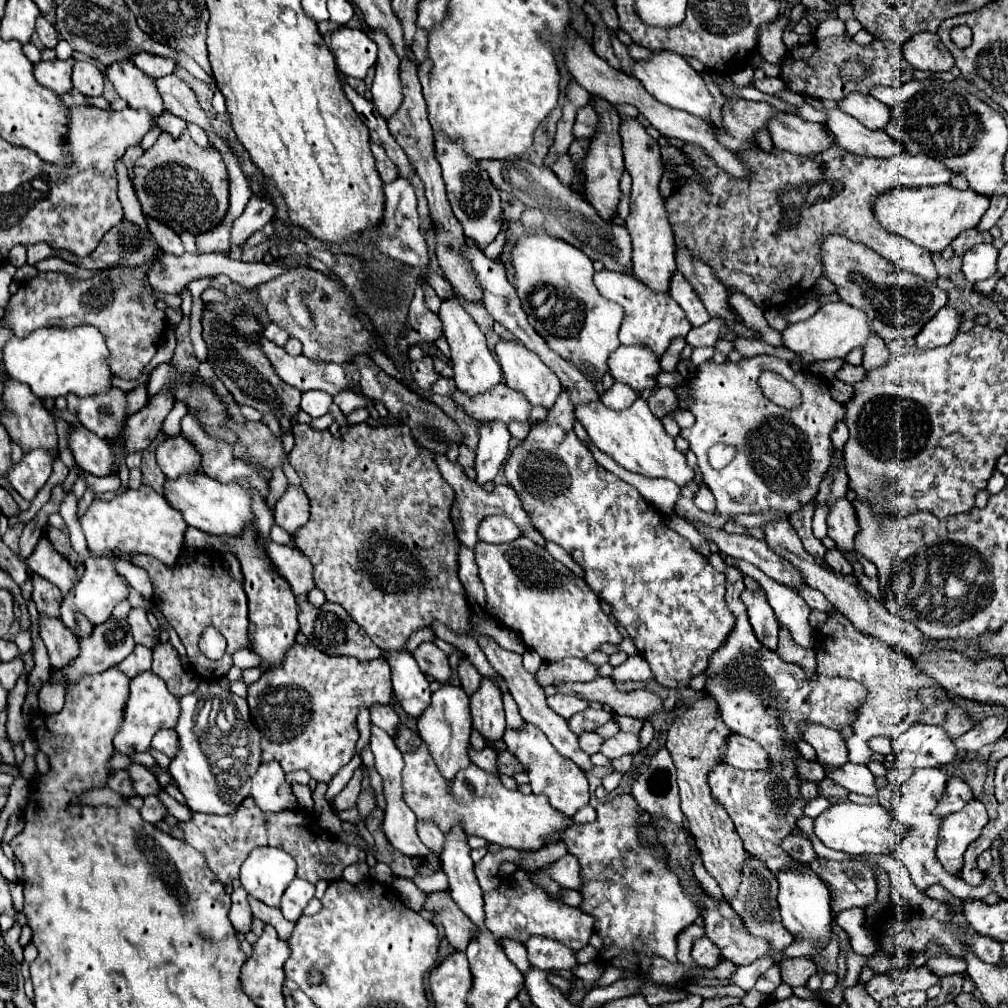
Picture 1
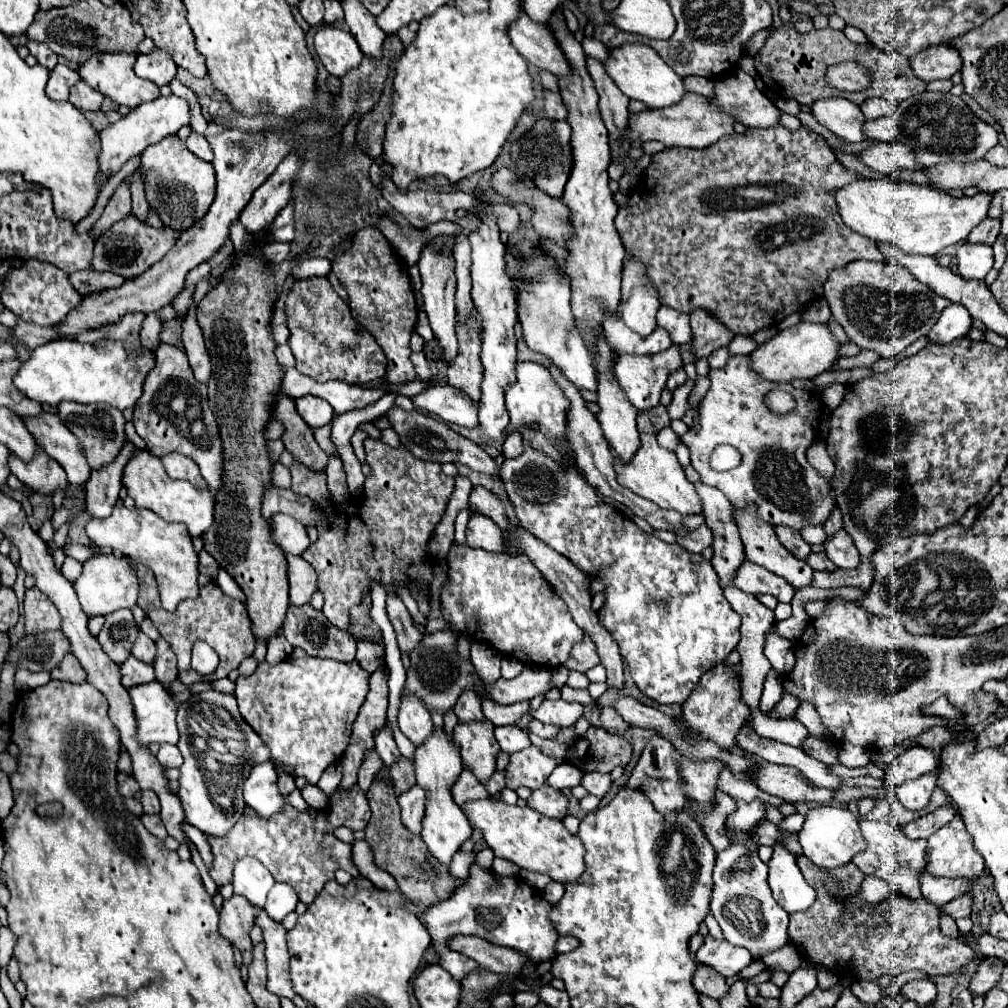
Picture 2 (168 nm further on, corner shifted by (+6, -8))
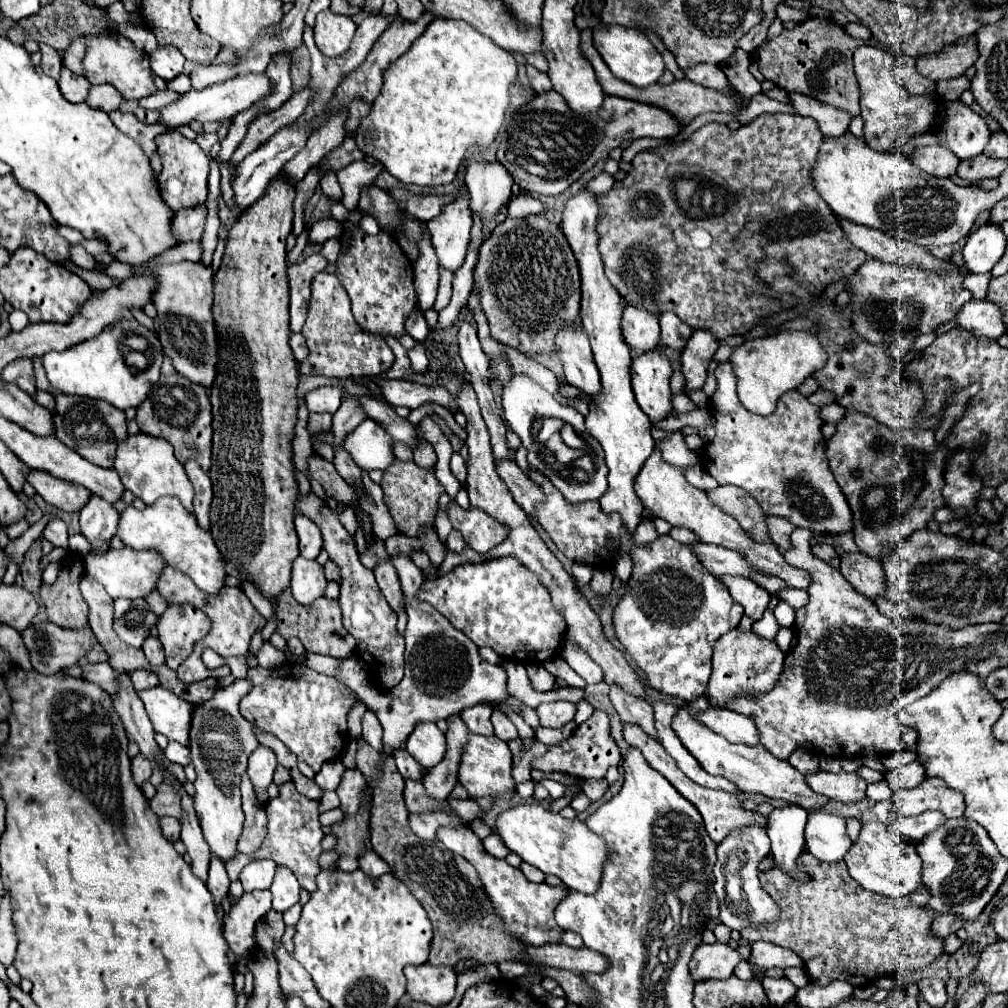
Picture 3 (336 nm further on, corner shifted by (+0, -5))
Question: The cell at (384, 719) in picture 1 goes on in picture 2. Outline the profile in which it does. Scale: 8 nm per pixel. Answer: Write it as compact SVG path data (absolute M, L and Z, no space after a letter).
M386 726L386 728L382 728L382 732L378 732L376 734L376 752L380 754L380 758L382 758L382 762L386 764L386 766L392 766L398 758L400 758L400 752L398 752L398 748L396 748L396 742L394 742L394 738L392 738L392 730Z

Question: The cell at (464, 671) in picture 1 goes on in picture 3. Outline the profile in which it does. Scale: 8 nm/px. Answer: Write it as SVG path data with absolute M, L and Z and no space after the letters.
M480 703L480 705L474 705L470 709L464 709L460 713L462 721L466 723L466 727L470 729L470 733L478 733L478 735L492 735L494 733L494 727L490 723L490 717L492 717L492 707L488 703Z

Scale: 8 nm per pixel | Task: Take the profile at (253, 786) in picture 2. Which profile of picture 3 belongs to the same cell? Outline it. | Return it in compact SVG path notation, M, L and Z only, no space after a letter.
M258 747L250 759L248 759L248 777L254 785L254 791L256 791L256 797L258 801L264 805L270 801L270 795L268 795L268 785L272 783L272 775L274 775L274 769L276 769L276 755L272 749L268 747Z

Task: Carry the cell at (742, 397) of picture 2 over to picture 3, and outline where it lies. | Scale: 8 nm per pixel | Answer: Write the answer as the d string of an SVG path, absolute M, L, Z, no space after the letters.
M730 361L718 363L714 371L718 379L716 393L710 399L712 415L714 415L714 427L716 427L716 437L710 441L704 449L702 457L702 467L720 483L720 485L736 485L742 487L748 495L752 495L762 511L766 515L776 515L792 521L796 527L808 527L820 533L846 533L852 529L852 513L848 507L848 501L844 493L840 491L830 467L828 459L824 455L824 445L822 445L822 419L820 419L820 409L812 405L802 393L796 389L786 391L774 409L774 413L762 417L756 413L750 413L738 399L736 393L736 375L734 367Z

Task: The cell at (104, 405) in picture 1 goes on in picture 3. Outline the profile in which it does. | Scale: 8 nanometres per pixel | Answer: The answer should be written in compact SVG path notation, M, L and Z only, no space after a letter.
M60 393L54 397L56 397L56 409L54 409L56 437L64 445L72 447L78 455L88 459L90 463L104 467L104 469L112 469L116 447L128 437L124 411L120 411L100 399L78 397L78 395L60 395Z

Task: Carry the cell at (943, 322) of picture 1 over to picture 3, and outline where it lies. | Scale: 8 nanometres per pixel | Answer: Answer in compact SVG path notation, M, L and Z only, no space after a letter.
M970 299L966 305L960 307L954 321L960 329L988 339L998 339L1006 331L1006 325L1002 323L1002 311L986 299Z

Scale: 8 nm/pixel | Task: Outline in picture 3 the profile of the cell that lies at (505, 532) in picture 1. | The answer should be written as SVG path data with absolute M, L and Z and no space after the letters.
M452 501L448 505L448 517L454 529L462 531L468 547L472 547L478 553L490 551L508 535L508 529L504 525L500 525L496 519L492 519L488 513L476 507L470 507L466 511Z

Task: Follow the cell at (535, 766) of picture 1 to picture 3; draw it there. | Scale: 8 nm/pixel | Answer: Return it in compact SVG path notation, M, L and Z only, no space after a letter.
M494 711L492 713L492 725L494 725L494 735L500 737L502 741L512 741L512 739L518 739L518 729L516 725L500 711Z

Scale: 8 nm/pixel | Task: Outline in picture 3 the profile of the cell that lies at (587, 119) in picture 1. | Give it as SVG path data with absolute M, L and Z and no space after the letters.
M528 65L528 77L530 77L530 83L536 89L536 93L548 93L548 91L552 91L552 81L548 79L548 75L536 71L532 65Z

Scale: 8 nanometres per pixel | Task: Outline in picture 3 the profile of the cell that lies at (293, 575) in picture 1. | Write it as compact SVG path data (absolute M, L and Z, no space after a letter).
M298 557L292 567L290 589L292 589L294 599L302 605L310 605L314 599L322 597L326 589L326 577L320 563Z

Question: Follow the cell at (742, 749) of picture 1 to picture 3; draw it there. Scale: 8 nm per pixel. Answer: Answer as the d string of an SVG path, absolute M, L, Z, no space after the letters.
M818 771L812 775L806 775L806 783L818 795L824 795L832 801L842 801L842 803L854 803L864 799L866 787L868 787L868 783L858 773L846 773L846 771L842 771L840 775Z

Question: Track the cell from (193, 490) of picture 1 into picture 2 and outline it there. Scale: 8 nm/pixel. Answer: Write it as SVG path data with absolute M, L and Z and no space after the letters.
M134 450L132 458L124 466L122 484L128 490L128 496L134 498L136 508L148 508L168 522L184 522L190 536L204 534L214 522L214 492L196 490L190 482L172 480L164 470L162 460L150 454L150 450Z

